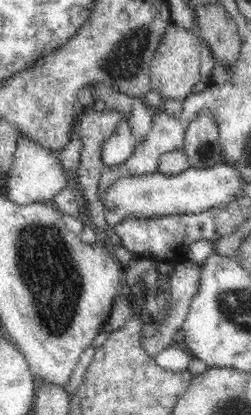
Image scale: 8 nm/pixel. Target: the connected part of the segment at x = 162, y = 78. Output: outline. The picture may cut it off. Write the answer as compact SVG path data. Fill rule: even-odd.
M173 22L167 25L163 40L155 52L150 64L150 83L152 90L159 93L162 98L185 100L191 94L193 86L200 83L199 69L202 40L189 28L182 27Z

